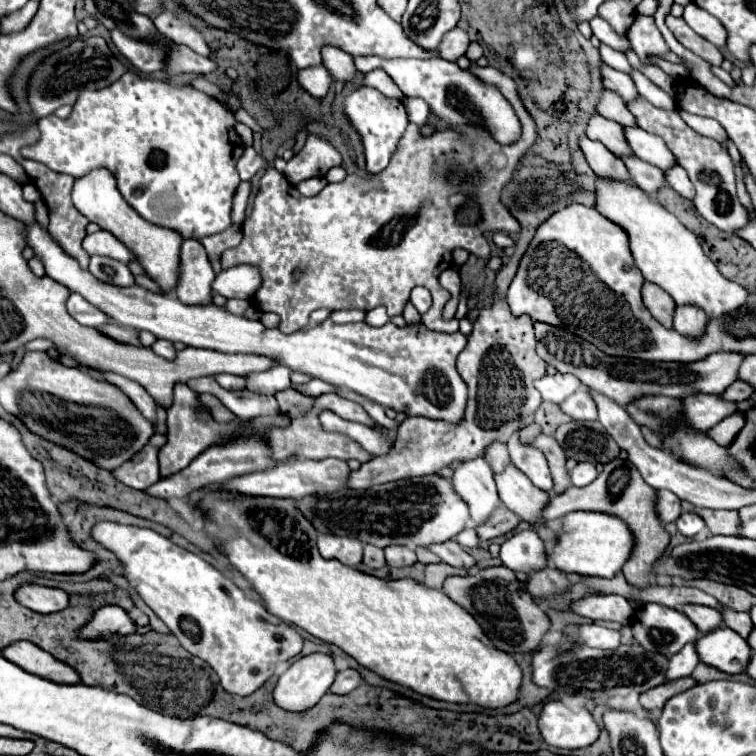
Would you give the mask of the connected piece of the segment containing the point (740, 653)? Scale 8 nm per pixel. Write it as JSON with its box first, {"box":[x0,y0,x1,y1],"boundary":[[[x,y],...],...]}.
{"box":[696,627,752,675],"boundary":[[[728,627],[706,633],[696,641],[696,649],[702,663],[730,675],[744,673],[748,667],[748,657],[752,655],[752,647],[748,645],[748,641]]]}

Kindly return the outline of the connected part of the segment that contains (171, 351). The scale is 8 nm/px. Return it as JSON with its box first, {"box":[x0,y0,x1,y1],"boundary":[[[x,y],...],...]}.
{"box":[150,339,176,361],"boundary":[[[156,339],[156,343],[150,347],[156,355],[160,355],[160,357],[164,357],[164,359],[168,359],[168,361],[172,361],[174,357],[176,357],[176,349],[174,349],[174,343],[170,343],[170,341],[166,341],[166,339]]]}

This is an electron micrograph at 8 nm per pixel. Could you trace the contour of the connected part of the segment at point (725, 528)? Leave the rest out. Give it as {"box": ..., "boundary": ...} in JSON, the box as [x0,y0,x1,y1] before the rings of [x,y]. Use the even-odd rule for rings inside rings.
{"box":[698,509,742,535],"boundary":[[[698,509],[700,517],[706,521],[712,535],[738,535],[742,529],[742,521],[738,511],[716,511],[716,509]]]}

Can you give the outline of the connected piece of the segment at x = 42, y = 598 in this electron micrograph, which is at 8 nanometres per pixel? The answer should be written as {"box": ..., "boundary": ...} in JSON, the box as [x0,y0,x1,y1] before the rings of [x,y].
{"box":[16,583,68,613],"boundary":[[[22,583],[16,593],[16,601],[38,613],[62,611],[68,605],[68,593],[56,587],[44,587],[38,583]]]}

